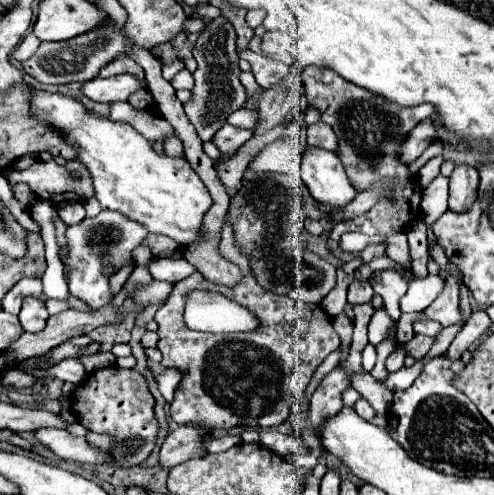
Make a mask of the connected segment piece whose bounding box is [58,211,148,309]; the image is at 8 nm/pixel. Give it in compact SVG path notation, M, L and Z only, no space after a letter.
M100 211L96 217L86 217L76 225L68 225L64 233L64 247L58 251L60 261L68 269L68 289L74 297L84 301L90 309L100 309L112 301L110 275L104 273L104 267L110 265L116 271L134 261L132 249L146 239L148 231L140 223L132 223L120 215L120 211Z

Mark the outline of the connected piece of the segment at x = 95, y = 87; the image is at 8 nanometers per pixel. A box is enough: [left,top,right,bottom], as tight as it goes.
[82,75,140,103]

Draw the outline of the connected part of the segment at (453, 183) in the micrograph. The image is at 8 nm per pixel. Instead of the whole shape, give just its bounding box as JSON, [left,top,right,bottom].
[450,165,478,211]

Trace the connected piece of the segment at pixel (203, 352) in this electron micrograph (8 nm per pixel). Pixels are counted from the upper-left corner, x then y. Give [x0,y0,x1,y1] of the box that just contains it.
[156,273,340,431]

